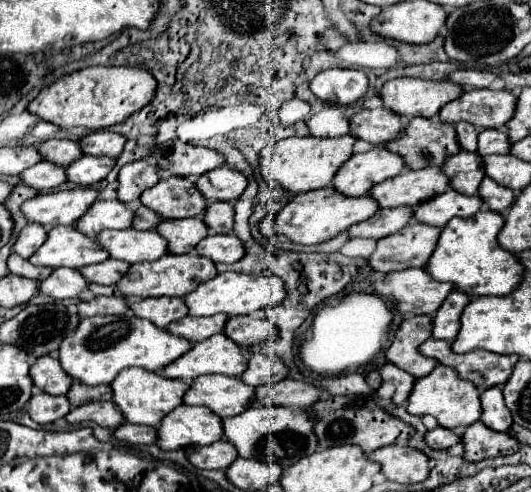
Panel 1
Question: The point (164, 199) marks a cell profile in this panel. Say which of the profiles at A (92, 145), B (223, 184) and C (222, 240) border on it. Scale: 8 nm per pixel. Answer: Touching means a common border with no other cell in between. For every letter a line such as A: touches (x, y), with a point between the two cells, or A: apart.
A: apart
B: touches (200, 190)
C: apart

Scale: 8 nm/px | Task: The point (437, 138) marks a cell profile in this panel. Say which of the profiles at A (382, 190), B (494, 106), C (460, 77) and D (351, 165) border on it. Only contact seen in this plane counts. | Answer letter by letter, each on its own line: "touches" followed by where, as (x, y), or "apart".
A: touches (423, 167)
B: touches (445, 121)
C: apart
D: touches (397, 154)

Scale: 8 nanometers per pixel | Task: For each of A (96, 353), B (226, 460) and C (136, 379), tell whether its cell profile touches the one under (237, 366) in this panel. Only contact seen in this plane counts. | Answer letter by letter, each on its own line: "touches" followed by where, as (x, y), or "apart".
A: touches (176, 358)
B: apart
C: touches (174, 378)

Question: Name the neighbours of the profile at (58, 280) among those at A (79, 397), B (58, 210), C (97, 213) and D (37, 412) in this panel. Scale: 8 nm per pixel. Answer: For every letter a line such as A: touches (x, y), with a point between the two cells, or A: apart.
A: apart
B: apart
C: apart
D: apart

